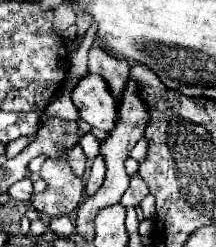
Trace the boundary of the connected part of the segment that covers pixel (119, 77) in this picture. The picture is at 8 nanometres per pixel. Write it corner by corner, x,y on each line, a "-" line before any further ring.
92,46
90,48
90,54
88,54
88,74
100,74
112,96
116,96
116,100
120,102
120,94
128,82
128,62
126,60
116,60
112,56
108,56
106,52
102,52
98,46

